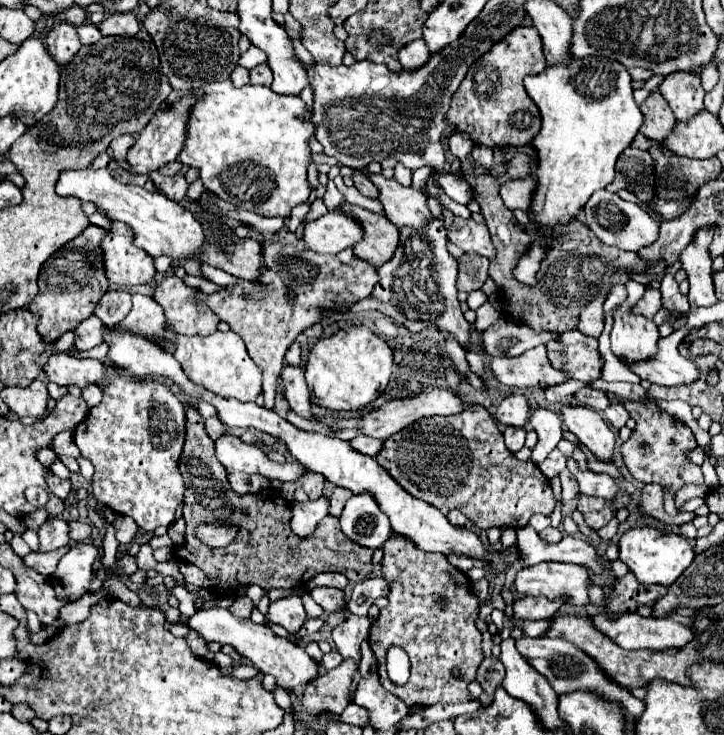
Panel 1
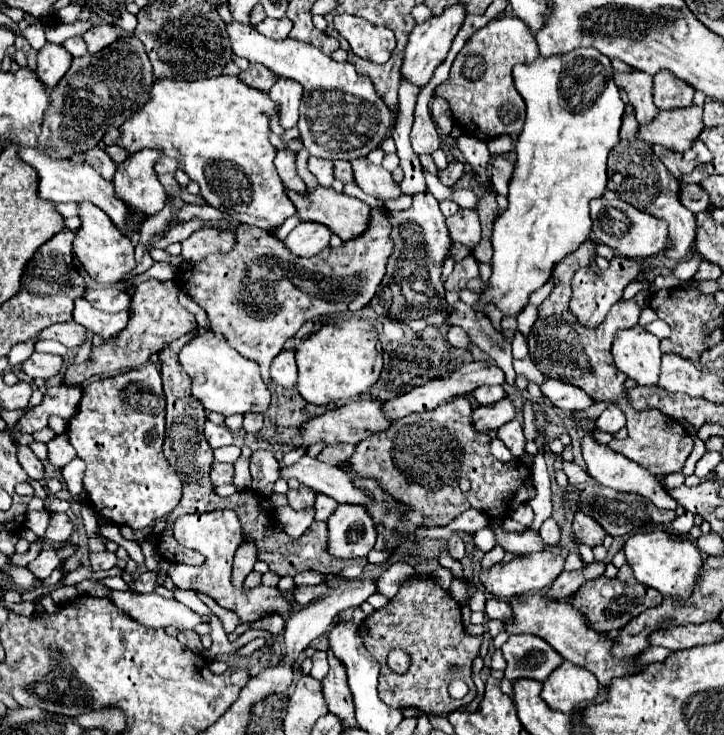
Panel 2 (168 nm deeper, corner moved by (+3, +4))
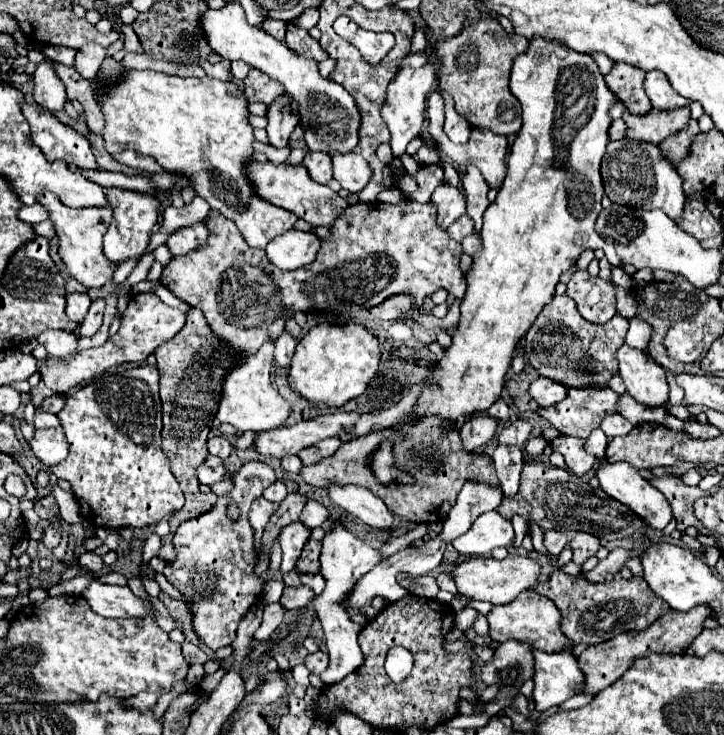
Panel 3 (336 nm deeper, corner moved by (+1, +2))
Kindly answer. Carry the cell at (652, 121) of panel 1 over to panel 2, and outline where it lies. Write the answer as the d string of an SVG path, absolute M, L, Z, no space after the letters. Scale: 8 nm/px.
M632 71L632 73L616 73L614 81L620 89L626 91L628 101L632 103L636 111L636 121L648 123L658 115L658 107L654 107L652 101L652 77L642 71Z

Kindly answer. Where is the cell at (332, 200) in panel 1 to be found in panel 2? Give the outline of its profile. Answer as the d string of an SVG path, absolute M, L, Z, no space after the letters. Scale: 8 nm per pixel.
M310 156L308 169L317 178L318 183L324 187L331 187L334 181L334 167L331 160Z

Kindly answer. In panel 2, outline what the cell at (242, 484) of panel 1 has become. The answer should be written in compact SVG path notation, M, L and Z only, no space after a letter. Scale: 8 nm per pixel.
M216 461L212 463L212 469L210 469L210 481L212 481L212 485L230 483L232 475L234 475L234 467L230 463L216 463Z

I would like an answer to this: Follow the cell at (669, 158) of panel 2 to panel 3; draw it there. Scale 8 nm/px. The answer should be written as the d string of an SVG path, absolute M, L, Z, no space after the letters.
M690 119L690 125L680 131L680 135L674 135L672 139L666 139L664 143L660 143L660 151L662 155L676 167L680 161L684 161L690 155L690 145L696 139L696 135L700 133L698 129L698 121Z

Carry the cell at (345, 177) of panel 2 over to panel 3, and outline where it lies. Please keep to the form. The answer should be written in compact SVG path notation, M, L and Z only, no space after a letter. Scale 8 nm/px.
M310 153L304 157L304 165L320 183L328 183L332 179L332 161L328 153Z

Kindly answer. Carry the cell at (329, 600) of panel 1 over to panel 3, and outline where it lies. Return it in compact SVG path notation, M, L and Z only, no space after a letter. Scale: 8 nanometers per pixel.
M306 585L300 587L284 587L284 593L280 597L280 603L286 609L302 609L314 599L314 591Z

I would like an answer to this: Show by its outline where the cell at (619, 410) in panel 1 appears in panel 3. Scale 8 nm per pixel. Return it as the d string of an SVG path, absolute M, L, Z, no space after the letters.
M618 413L604 417L602 423L600 423L600 429L602 429L610 439L612 439L612 437L618 437L618 435L628 435L632 427L634 427L634 425L632 425L628 419L624 419L622 415L618 415Z

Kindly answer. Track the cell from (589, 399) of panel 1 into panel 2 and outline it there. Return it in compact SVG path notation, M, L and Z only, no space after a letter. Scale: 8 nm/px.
M546 379L540 385L540 389L542 389L544 397L548 397L550 403L558 409L566 409L566 411L586 409L592 403L592 397L588 397L582 389L562 383L562 381L556 381L556 379Z

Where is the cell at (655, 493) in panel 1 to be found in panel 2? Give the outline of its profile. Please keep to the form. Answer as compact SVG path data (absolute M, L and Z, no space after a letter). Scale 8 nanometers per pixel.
M586 483L586 487L582 489L580 493L580 499L578 499L578 505L580 505L580 511L584 511L586 515L594 517L596 523L602 525L602 529L612 535L612 537L618 537L618 535L626 535L630 531L634 531L634 525L642 525L642 521L652 521L652 523L670 523L674 521L674 511L664 511L664 509L658 509L654 503L650 503L646 497L638 497L638 495L624 495L624 493L618 493L614 489L606 489L598 483Z

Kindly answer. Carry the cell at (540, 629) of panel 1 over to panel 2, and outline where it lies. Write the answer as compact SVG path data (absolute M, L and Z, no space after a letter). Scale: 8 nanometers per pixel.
M488 599L486 601L486 609L484 609L484 613L486 613L486 617L488 619L500 619L500 621L506 621L506 619L510 619L510 615L512 615L512 611L510 611L510 605L506 603L506 601L498 601L498 599Z

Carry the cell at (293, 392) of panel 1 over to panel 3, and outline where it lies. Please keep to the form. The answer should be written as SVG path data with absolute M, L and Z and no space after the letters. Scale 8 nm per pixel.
M284 331L284 335L280 335L276 339L276 347L274 347L274 361L278 367L282 369L288 369L290 363L292 363L292 357L294 357L294 351L296 351L296 339Z

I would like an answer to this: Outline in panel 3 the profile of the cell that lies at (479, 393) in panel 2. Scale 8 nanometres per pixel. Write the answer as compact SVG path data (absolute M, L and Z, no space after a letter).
M498 397L498 399L490 405L490 409L486 409L486 415L494 417L494 419L498 419L498 421L508 421L508 417L510 417L508 411L510 411L510 409L508 409L506 399L504 399L504 397Z

